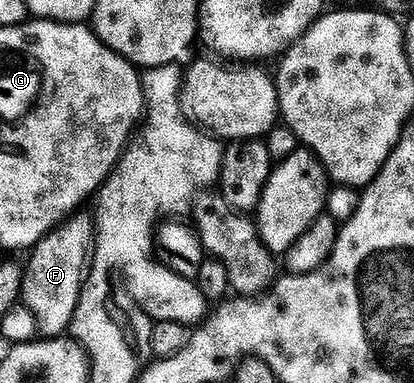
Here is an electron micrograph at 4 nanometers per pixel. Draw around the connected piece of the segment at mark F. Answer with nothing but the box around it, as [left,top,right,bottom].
[21,218,94,338]

